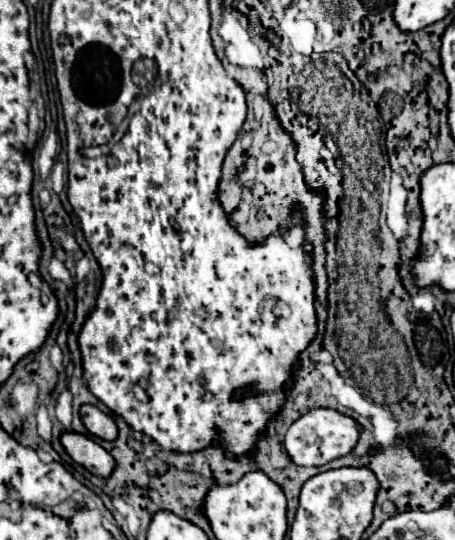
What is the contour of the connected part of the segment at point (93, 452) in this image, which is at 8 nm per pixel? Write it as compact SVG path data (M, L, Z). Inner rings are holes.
M65 431L65 433L61 433L59 441L65 447L65 451L69 453L69 457L75 463L83 465L87 471L91 471L93 475L99 475L99 477L109 477L111 475L111 469L115 467L115 461L93 439L85 437L85 435L79 435L79 433L73 433L73 431Z

